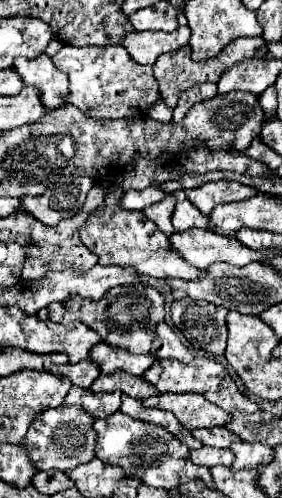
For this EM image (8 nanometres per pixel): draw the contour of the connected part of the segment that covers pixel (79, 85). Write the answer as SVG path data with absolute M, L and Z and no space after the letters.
M65 44L65 48L53 56L53 64L69 76L69 92L65 100L91 118L145 116L147 108L159 98L153 68L135 64L123 46L75 48Z

